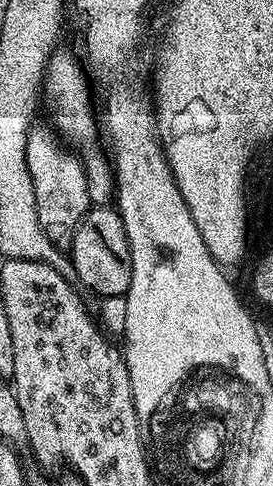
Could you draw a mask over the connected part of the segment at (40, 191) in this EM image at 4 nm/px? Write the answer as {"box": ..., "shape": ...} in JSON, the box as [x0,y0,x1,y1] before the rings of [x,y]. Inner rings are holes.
{"box":[27,130,91,253],"shape":[[[30,130],[29,133],[27,169],[31,173],[35,189],[35,209],[39,213],[39,225],[57,251],[69,253],[73,249],[77,226],[91,210],[84,164],[74,154],[68,150],[63,151],[49,136],[37,130]]]}

